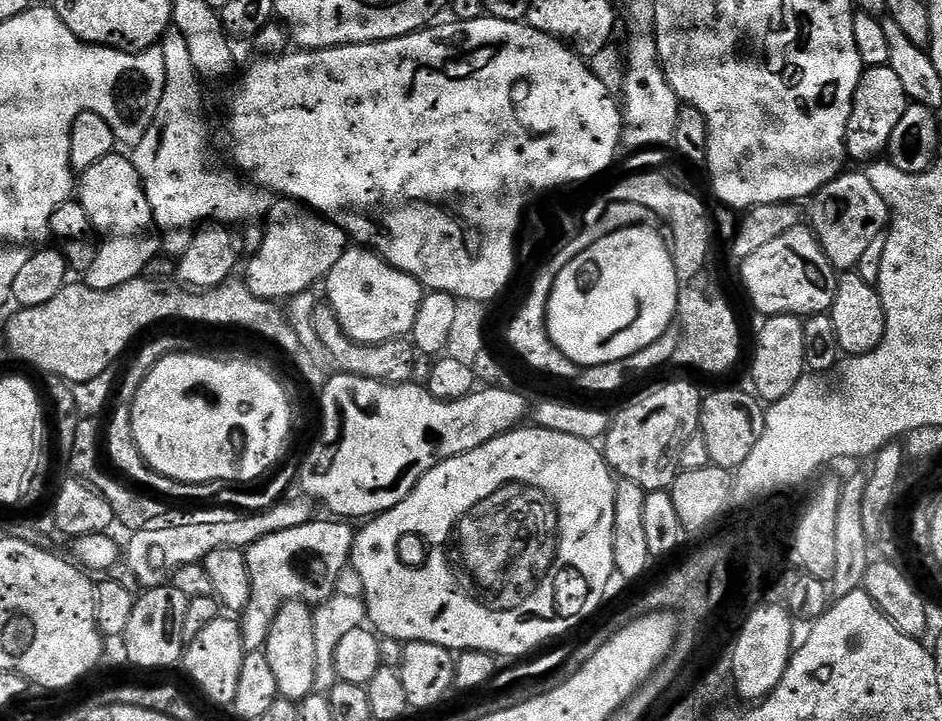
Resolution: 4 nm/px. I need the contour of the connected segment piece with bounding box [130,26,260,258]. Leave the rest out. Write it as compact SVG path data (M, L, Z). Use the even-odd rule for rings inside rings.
M172 26L161 37L158 47L162 50L162 63L166 66L166 90L162 90L162 102L158 102L158 114L154 114L150 130L146 130L146 138L134 145L130 159L138 170L138 178L150 202L153 225L159 231L161 228L168 232L164 240L162 236L163 251L165 248L173 258L179 258L192 241L193 233L187 232L187 228L195 229L205 222L248 220L259 210L260 200L256 197L257 189L249 186L243 179L235 180L228 172L211 172L208 169L208 124L204 121L204 96L200 93L202 81L194 70L190 50L186 47L186 38L182 38L180 31Z

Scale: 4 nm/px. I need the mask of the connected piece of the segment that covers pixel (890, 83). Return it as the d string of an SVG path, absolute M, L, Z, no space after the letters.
M887 64L877 68L865 68L858 82L858 90L854 94L850 122L846 126L844 147L847 159L872 162L879 157L876 156L879 152L887 153L891 135L897 129L898 122L901 121L902 114L906 113L909 105L906 89L892 68Z

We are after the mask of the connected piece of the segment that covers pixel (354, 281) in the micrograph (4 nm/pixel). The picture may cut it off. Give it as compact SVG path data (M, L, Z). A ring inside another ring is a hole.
M352 246L345 250L342 258L338 258L338 262L334 262L334 266L328 271L327 284L326 303L334 310L345 334L358 344L382 344L405 339L412 331L414 318L418 318L420 303L426 295L424 285L419 284L413 276L399 272L392 264L387 264L380 256L362 246Z

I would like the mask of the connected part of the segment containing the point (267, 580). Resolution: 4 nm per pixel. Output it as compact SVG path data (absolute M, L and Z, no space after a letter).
M314 518L306 526L282 530L254 542L246 550L250 570L250 602L239 617L244 646L248 652L261 651L278 610L289 600L319 606L337 591L336 579L352 559L354 528L332 518Z

